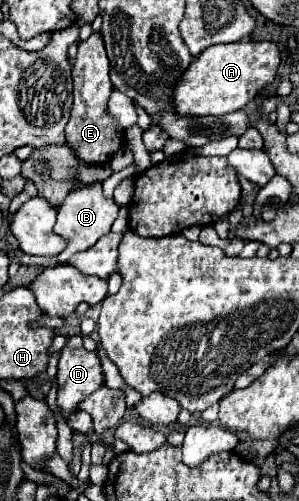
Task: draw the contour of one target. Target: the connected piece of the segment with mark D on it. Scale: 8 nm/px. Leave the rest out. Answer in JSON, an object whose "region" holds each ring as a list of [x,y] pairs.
{"region":[[[70,336],[66,346],[60,350],[56,378],[58,378],[58,406],[62,408],[64,418],[68,418],[72,412],[76,412],[78,404],[104,384],[104,374],[102,374],[102,366],[98,362],[98,356],[96,356],[96,352],[84,350],[82,336]]]}

